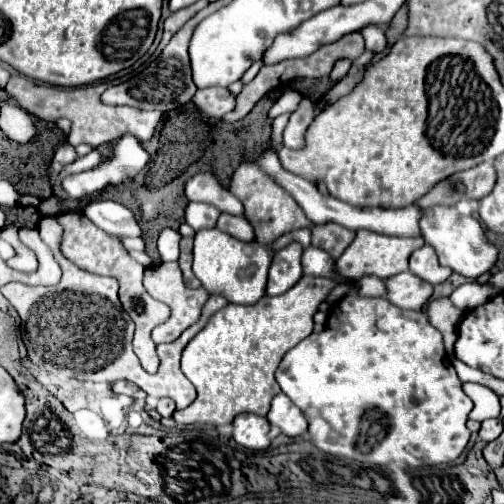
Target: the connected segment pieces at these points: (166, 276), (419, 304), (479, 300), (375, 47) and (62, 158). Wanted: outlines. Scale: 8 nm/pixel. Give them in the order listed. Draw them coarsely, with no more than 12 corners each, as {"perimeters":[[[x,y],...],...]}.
{"perimeters":[[[178,263],[148,267],[144,289],[172,317],[152,331],[154,343],[174,341],[198,321],[210,293],[190,289]],[[398,273],[384,281],[386,299],[402,309],[420,311],[432,285]],[[464,283],[450,295],[462,311],[486,303],[496,289]],[[366,25],[366,49],[384,51],[386,37],[378,25]],[[70,143],[58,145],[54,161],[72,163],[76,159]]]}

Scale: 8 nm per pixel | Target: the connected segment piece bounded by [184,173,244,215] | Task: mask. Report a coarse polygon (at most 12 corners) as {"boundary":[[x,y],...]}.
{"boundary":[[212,173],[186,181],[186,197],[244,215],[244,207]]}

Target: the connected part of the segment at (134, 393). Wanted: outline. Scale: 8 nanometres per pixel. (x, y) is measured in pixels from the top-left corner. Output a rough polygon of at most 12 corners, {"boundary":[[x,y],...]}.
{"boundary":[[126,380],[115,382],[112,391],[136,400],[145,395],[135,383]]}

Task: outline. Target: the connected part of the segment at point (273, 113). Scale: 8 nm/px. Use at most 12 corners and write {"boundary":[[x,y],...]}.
{"boundary":[[286,91],[274,102],[268,116],[273,119],[298,108],[300,93]]}

